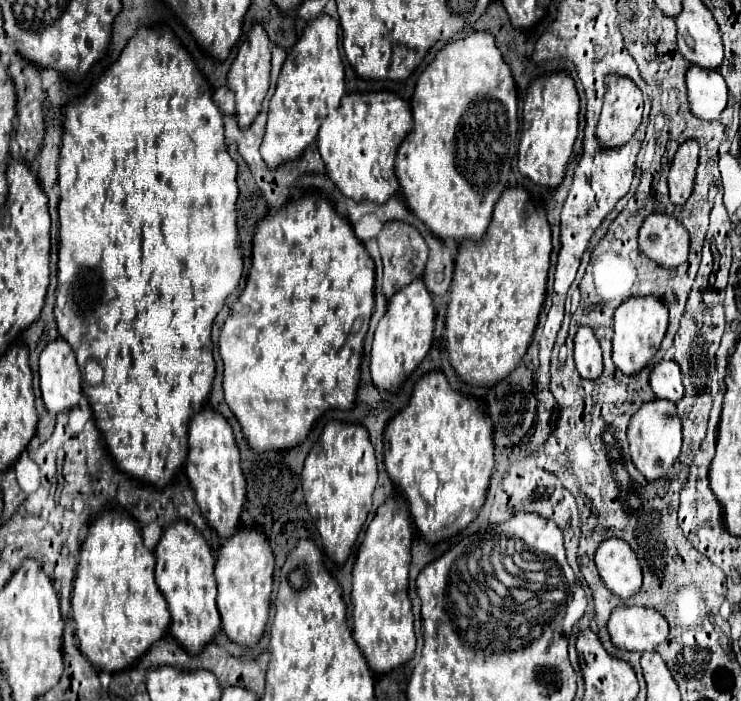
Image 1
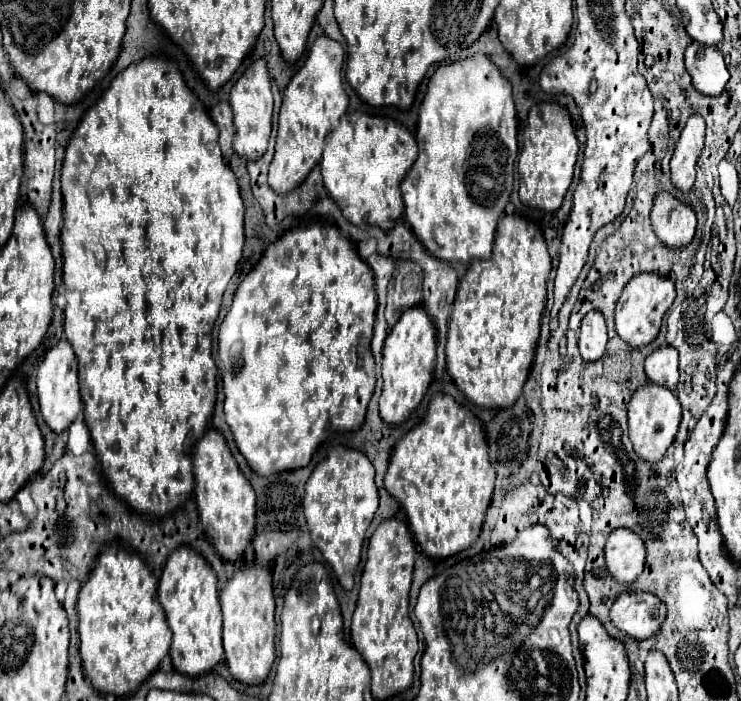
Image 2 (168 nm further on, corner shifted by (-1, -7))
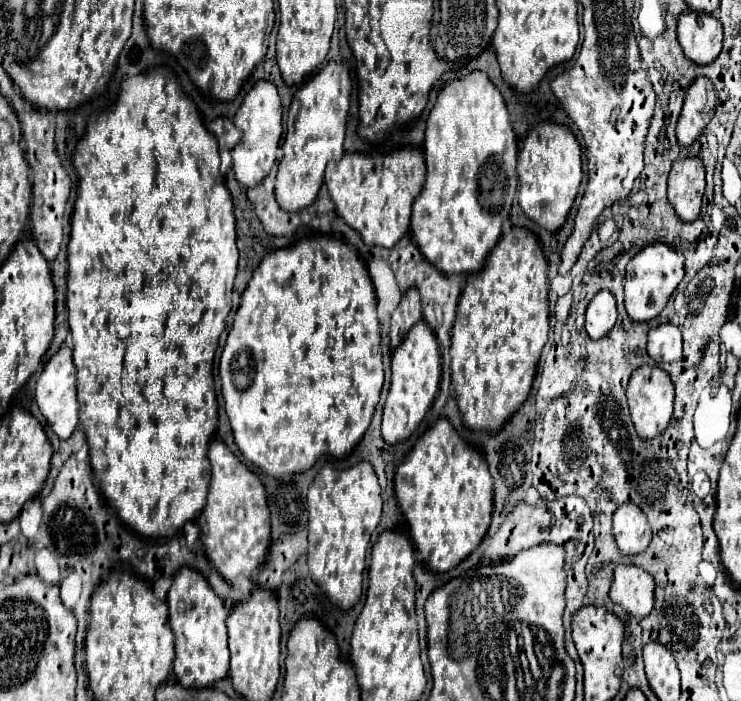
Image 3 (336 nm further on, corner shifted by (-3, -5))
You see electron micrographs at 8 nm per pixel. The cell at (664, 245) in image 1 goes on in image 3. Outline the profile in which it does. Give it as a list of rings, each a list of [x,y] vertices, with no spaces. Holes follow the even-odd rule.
[[[699,156],[675,160],[669,172],[669,202],[681,220],[693,222],[699,216],[705,190],[705,166]]]

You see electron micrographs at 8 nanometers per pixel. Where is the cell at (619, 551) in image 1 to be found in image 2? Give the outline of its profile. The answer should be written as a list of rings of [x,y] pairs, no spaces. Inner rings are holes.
[[[617,528],[609,534],[605,546],[605,564],[613,580],[619,584],[631,584],[643,572],[645,546],[637,534],[625,528]]]

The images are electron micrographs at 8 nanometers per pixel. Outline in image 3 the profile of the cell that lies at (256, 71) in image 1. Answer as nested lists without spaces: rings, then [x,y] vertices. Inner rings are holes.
[[[259,80],[247,94],[245,100],[235,114],[235,126],[241,130],[241,138],[231,150],[233,170],[239,186],[253,188],[257,186],[271,170],[275,162],[275,154],[283,136],[283,118],[281,118],[281,102],[277,96],[277,88],[273,82]]]

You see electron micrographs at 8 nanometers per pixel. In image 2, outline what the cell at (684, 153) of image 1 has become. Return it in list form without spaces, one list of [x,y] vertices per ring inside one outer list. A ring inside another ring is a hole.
[[[699,116],[689,118],[689,122],[685,124],[681,138],[675,146],[675,154],[671,158],[671,180],[673,180],[675,188],[683,194],[687,194],[693,188],[695,162],[701,156],[703,138],[705,138],[703,118],[699,118]]]

